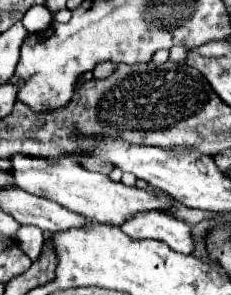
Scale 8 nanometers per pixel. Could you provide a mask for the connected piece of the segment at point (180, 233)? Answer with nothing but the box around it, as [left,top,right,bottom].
[122,213,194,255]

